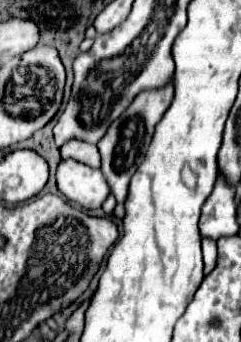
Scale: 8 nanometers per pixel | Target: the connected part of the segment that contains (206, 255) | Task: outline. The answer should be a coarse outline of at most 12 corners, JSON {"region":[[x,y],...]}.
{"region":[[203,238],[205,274],[215,268],[217,242]]}

